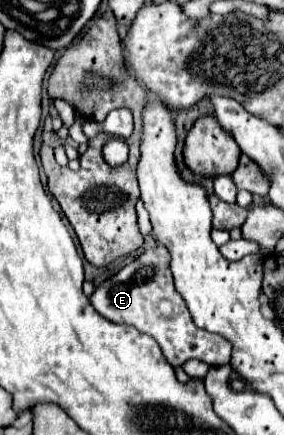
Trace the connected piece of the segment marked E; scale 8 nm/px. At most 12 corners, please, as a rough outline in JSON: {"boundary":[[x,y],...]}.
{"boundary":[[145,250],[95,288],[93,308],[153,336],[171,366],[231,360],[193,324],[169,250]]}

